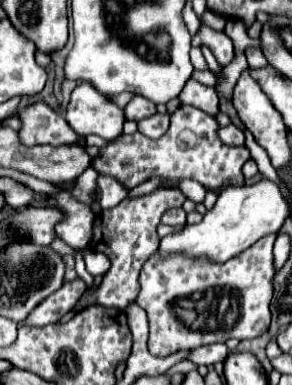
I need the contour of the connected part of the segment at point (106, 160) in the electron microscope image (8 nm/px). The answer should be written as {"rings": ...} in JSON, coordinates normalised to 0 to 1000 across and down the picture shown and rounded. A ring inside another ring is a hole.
{"rings":[[[613,275],[592,301],[586,301],[586,327],[579,338],[538,358],[538,364],[517,364],[476,343],[449,348],[449,353],[428,353],[414,348],[408,358],[380,364],[373,379],[346,384],[346,405],[318,416],[318,436],[339,447],[339,452],[373,452],[387,462],[401,462],[408,473],[421,473],[428,483],[442,488],[462,488],[476,478],[490,478],[497,468],[510,468],[517,457],[551,457],[579,473],[613,473],[620,462],[654,462],[654,468],[675,468],[682,478],[695,478],[702,488],[716,494],[743,494],[764,483],[771,468],[784,468],[791,478],[812,478],[812,483],[832,483],[832,426],[846,416],[860,416],[853,405],[853,390],[846,379],[777,379],[764,369],[750,369],[743,358],[743,317],[729,301],[702,296],[695,286],[675,286],[661,275]]]}

